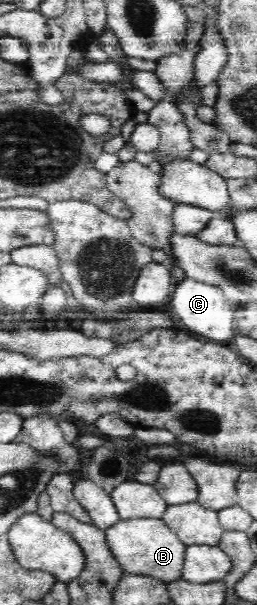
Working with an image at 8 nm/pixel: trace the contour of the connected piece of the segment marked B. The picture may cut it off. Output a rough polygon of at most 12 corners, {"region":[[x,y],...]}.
{"region":[[161,518],[104,529],[125,572],[182,578],[187,545]]}

